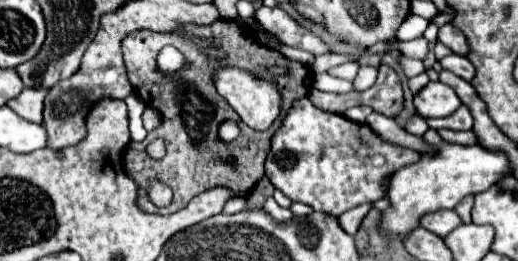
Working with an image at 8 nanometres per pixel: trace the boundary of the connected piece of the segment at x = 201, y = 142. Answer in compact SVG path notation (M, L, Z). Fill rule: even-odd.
M151 30L131 32L123 40L123 60L135 92L141 96L145 104L157 104L157 112L161 114L161 124L153 132L149 132L143 142L131 142L125 152L125 170L139 184L139 204L145 212L173 214L181 210L193 196L197 196L199 192L211 186L229 186L241 194L247 194L249 190L255 188L255 184L263 178L263 162L271 150L271 138L283 122L283 114L275 120L275 124L269 130L253 132L247 124L241 122L241 118L233 112L233 108L227 104L225 98L219 96L219 102L217 102L217 90L213 86L213 80L209 78L211 60L199 54L179 34L163 34L163 32L151 32ZM167 44L173 44L189 60L193 60L193 66L173 80L161 78L155 66L157 52ZM225 120L233 120L241 130L233 142L223 142L217 134L219 124ZM159 136L167 140L167 154L163 160L153 160L145 152L145 146ZM151 180L165 182L173 190L173 200L167 208L157 208L147 198L147 186Z

